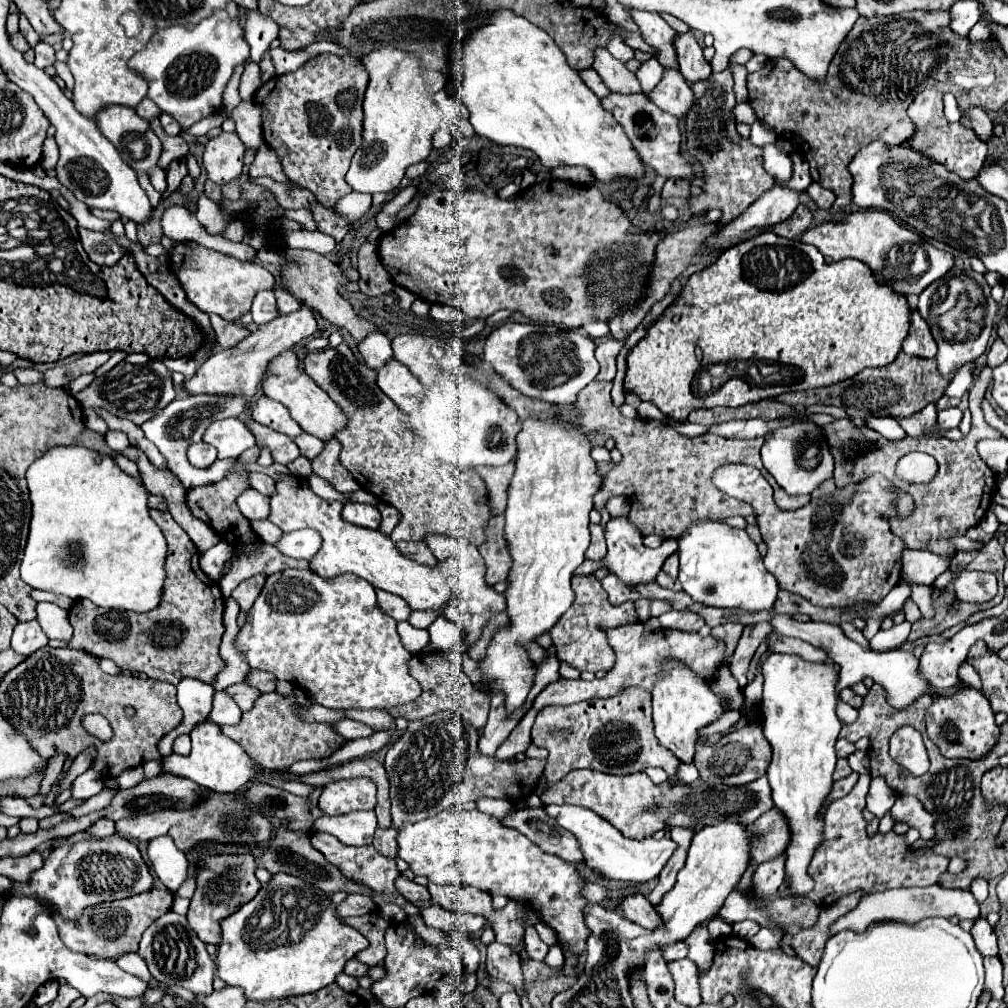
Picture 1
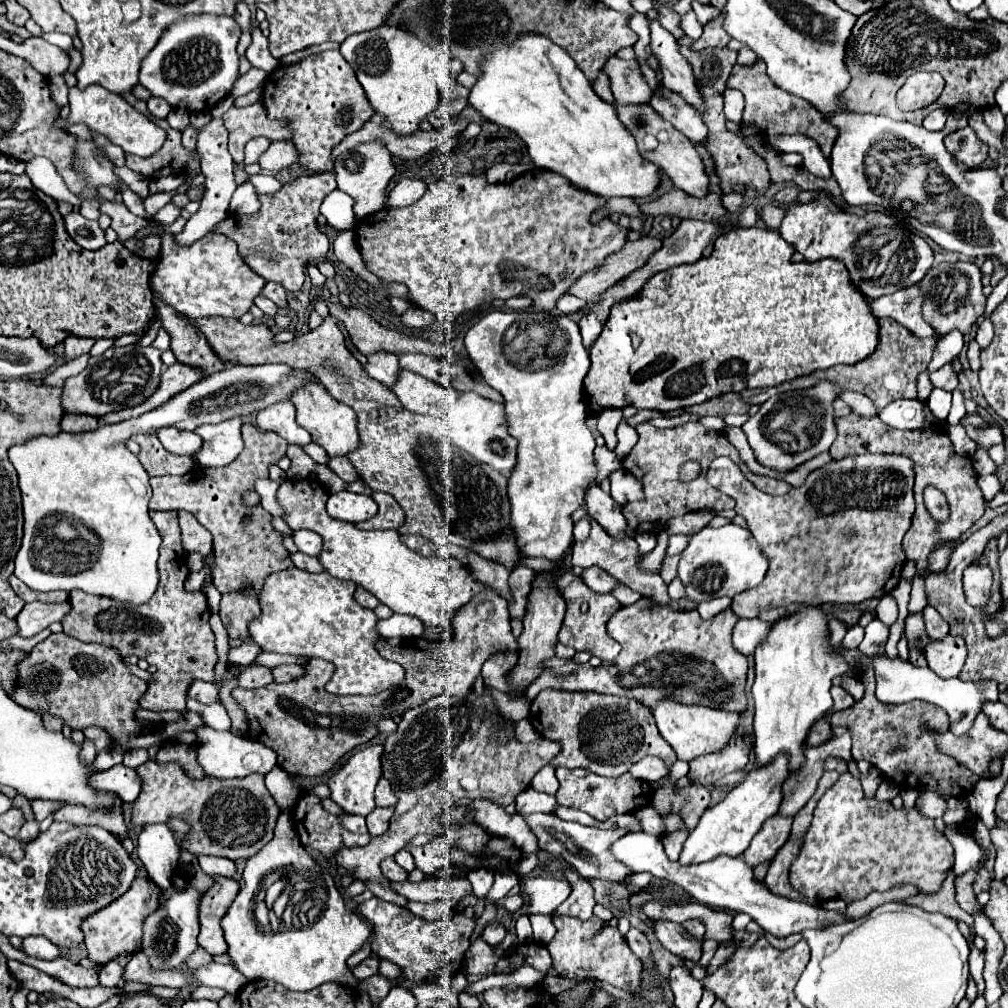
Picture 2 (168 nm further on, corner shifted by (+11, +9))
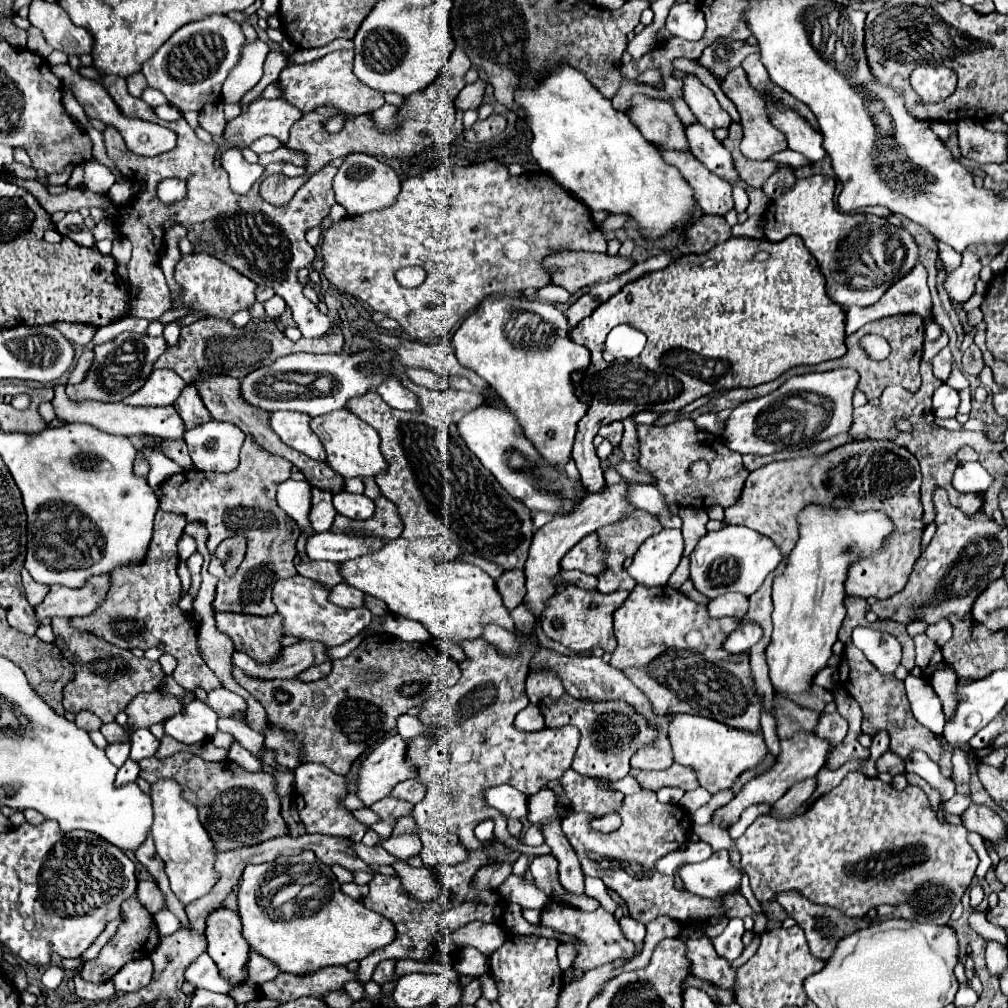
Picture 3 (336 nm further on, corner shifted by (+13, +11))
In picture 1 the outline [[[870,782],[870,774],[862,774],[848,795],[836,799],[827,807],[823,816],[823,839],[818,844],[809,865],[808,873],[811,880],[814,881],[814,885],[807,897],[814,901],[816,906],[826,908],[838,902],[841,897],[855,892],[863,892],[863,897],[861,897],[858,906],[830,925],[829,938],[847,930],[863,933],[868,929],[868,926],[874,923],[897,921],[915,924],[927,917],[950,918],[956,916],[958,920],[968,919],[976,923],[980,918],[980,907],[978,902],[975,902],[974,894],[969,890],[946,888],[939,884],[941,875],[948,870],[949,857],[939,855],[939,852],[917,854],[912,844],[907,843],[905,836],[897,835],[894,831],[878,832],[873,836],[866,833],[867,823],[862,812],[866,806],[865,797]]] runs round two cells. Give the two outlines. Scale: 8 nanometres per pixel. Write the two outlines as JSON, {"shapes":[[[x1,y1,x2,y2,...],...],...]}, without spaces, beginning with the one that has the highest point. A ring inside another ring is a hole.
{"shapes":[[[870,774,859,776,852,791,833,801,824,813,823,839,816,848,808,870,814,885,807,897,818,907,829,907,841,897,855,892,873,894,886,889,936,885,948,870,949,857,939,855,939,852,917,854,904,835,897,835,894,831,878,832,873,836,866,833,867,823,862,812,870,782]],[[940,884,920,888,886,889,879,893,863,894,855,909,848,911,848,913,845,913,845,915,842,915,830,925,829,938,847,930,863,933,868,929,868,926,874,923,897,921,915,924,927,917,950,918,952,916,956,916,958,920,968,919,974,921,974,923,978,921,978,918,980,918,980,907,978,902,975,902,974,894,971,891,941,887]]]}

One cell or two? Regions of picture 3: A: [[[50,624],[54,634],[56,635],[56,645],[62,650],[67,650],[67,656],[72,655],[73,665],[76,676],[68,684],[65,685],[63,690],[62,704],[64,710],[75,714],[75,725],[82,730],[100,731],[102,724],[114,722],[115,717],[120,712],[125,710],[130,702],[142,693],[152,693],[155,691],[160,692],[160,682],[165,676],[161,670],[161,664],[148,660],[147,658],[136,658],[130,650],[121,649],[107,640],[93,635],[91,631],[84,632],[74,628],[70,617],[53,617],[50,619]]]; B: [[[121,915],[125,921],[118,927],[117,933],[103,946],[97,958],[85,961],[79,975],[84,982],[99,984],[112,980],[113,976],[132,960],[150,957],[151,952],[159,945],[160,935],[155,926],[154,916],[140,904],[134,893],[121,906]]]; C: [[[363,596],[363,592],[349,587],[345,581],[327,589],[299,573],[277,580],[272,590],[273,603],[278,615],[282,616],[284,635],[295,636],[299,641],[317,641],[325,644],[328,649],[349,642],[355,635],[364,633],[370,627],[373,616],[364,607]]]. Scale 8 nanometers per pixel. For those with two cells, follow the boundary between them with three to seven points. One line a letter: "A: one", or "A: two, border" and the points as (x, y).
A: two, border (76, 715), (81, 709), (86, 709), (94, 713), (103, 723)
B: one
C: two, border (329, 589), (327, 598), (340, 607), (363, 607)

